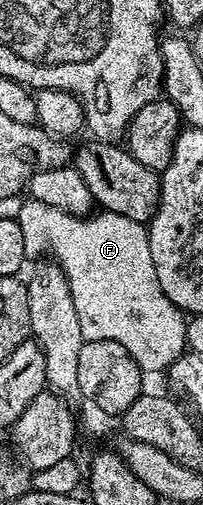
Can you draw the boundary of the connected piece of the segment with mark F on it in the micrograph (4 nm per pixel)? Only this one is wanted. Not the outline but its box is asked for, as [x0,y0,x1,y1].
[16,197,187,375]

